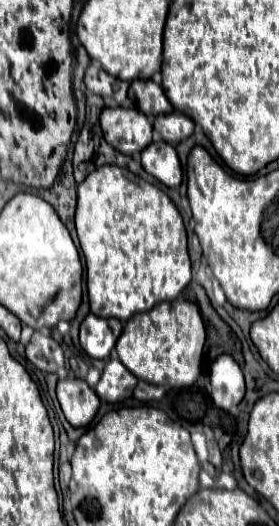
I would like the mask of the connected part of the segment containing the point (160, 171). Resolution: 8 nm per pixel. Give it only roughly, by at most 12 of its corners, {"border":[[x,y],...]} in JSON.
{"border":[[152,141],[142,167],[166,187],[182,183],[176,149]]}

